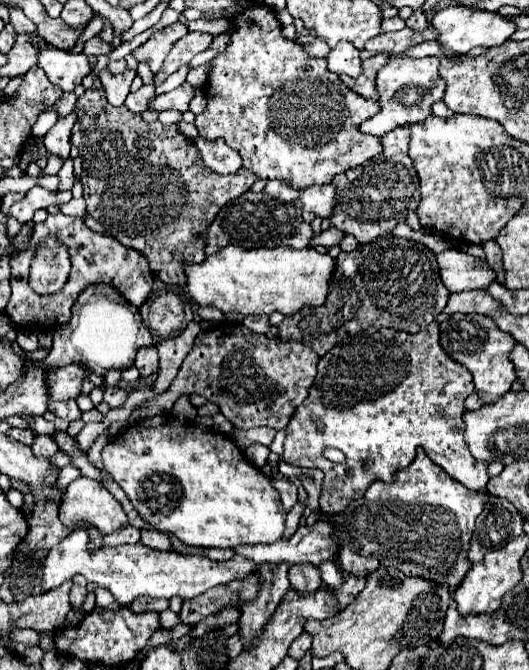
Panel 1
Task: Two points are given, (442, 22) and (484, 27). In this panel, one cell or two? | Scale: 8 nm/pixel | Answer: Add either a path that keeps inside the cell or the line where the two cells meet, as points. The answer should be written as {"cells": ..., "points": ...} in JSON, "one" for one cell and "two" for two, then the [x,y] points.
{"cells":"one","points":[[463,26]]}

